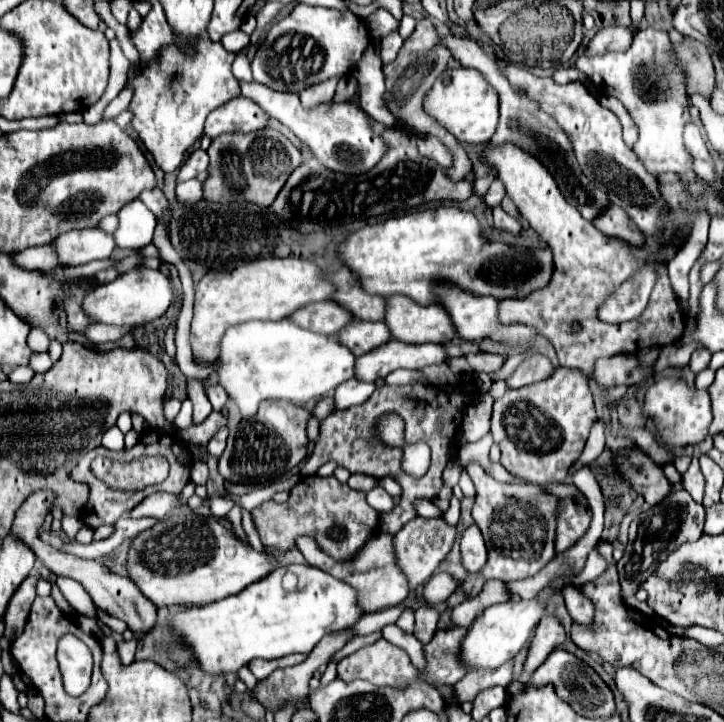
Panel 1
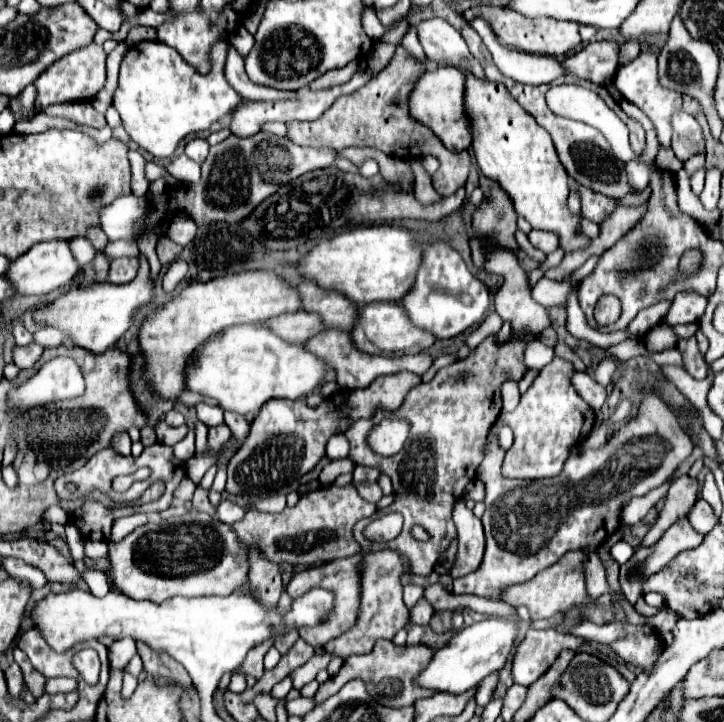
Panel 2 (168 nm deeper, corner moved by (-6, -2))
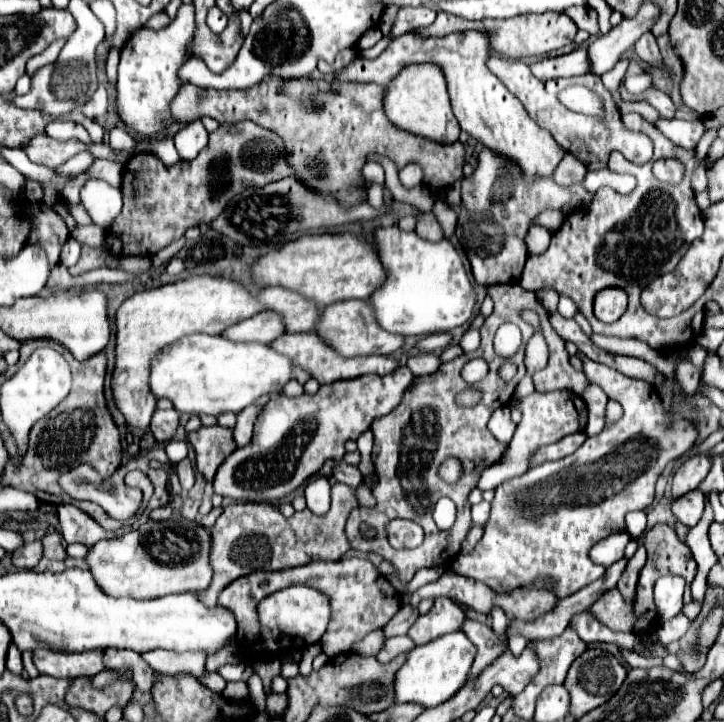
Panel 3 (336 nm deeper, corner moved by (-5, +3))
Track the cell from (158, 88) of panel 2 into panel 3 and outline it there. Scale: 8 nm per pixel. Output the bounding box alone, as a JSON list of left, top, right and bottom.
[117,3,195,137]

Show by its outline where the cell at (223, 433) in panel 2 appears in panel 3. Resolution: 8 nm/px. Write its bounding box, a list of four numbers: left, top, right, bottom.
[187,427,237,483]

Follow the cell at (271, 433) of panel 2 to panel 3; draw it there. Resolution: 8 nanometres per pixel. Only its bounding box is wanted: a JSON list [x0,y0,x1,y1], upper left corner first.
[213,367,413,501]

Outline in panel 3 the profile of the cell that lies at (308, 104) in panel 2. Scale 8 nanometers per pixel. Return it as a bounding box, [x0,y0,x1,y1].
[335,31,565,179]

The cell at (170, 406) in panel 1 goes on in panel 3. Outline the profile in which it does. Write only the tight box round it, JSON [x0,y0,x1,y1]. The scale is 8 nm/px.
[151,409,179,443]

